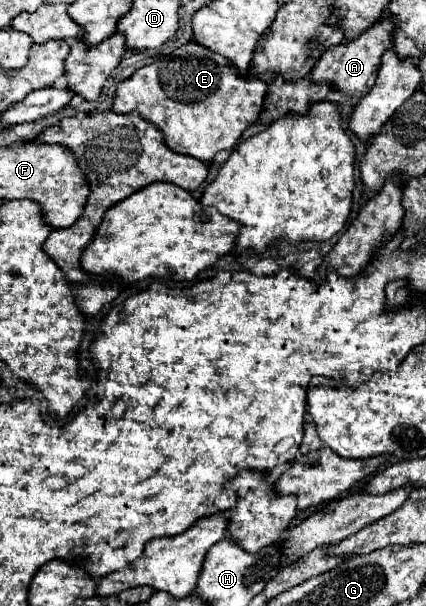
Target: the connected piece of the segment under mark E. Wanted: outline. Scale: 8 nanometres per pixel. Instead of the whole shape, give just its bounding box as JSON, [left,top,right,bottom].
[112,42,268,162]

